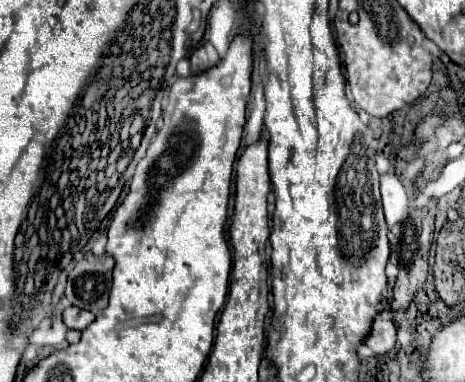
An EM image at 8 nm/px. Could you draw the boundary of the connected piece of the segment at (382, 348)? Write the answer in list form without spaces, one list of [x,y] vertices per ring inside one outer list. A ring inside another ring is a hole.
[[[376,318],[370,338],[366,338],[364,342],[366,346],[370,346],[374,350],[374,354],[386,354],[396,346],[396,326],[390,320],[384,318]]]

